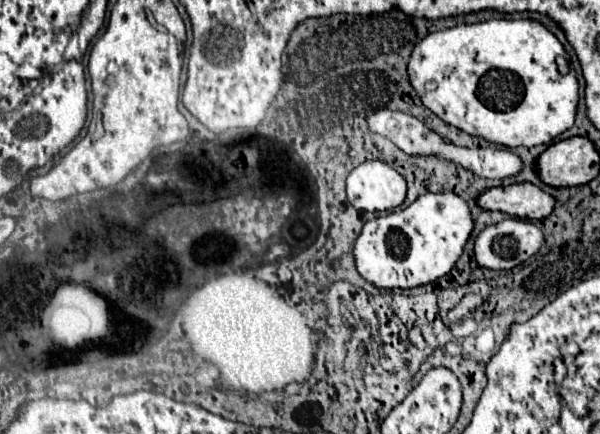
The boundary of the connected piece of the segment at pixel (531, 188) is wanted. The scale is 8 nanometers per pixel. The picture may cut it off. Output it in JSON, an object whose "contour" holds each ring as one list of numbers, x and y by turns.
{"contour":[[514,183,484,191,478,197,478,205,520,219,544,219,554,211,556,199,534,183]]}

